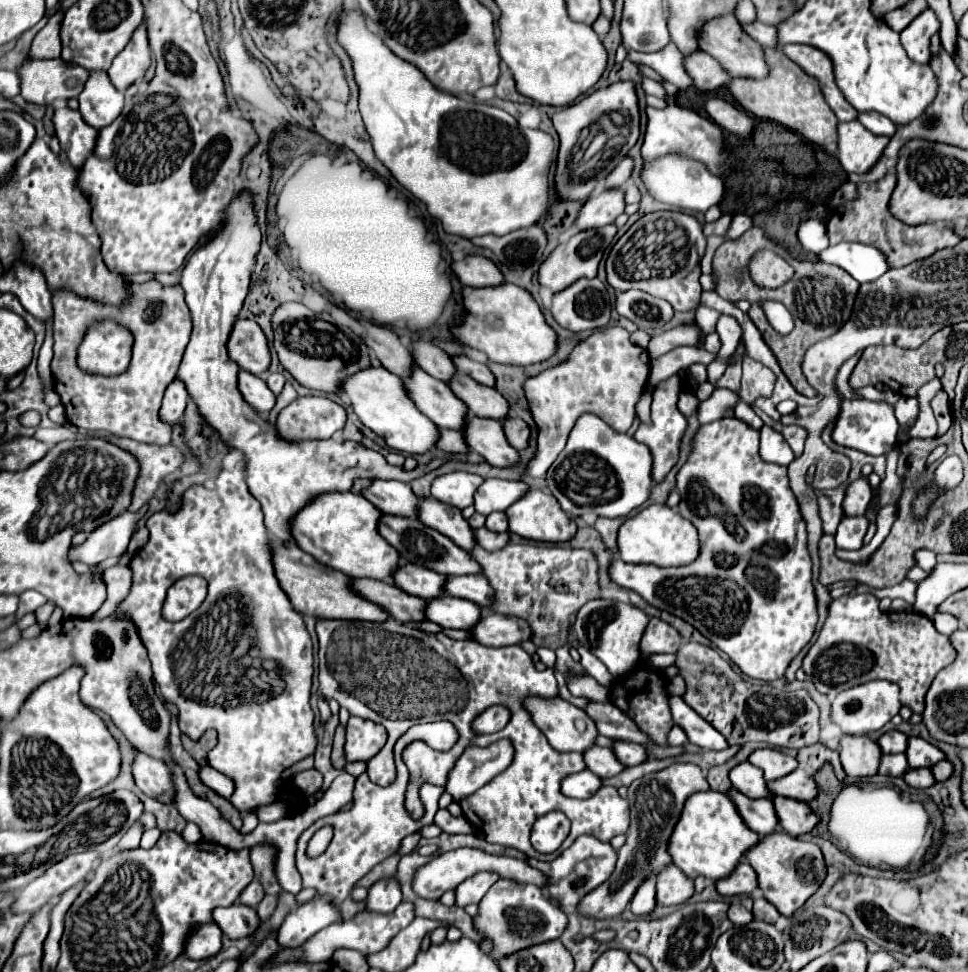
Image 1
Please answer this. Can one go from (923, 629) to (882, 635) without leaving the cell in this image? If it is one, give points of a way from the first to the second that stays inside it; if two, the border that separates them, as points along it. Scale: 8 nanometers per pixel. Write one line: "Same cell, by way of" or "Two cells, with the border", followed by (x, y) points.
Same cell, by way of (916, 643), (886, 632)

